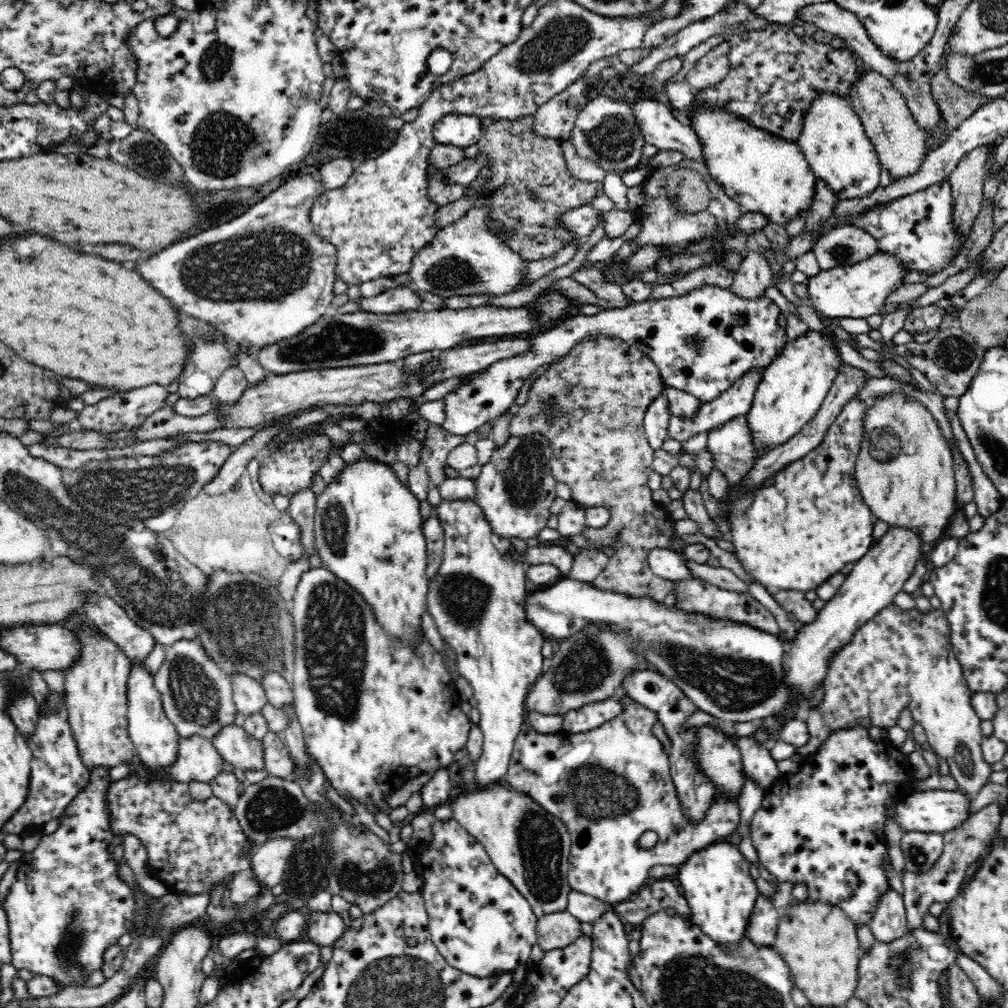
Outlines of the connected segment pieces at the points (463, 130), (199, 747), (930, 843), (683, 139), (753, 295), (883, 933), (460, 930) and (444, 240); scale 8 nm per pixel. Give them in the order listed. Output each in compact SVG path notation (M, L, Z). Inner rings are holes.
M446 114L435 124L435 142L458 148L468 148L477 144L483 131L480 119L481 117L468 114Z
M188 736L180 738L178 746L178 759L167 771L170 779L180 783L210 783L224 772L225 761L211 740L203 736Z
M903 831L900 848L903 852L905 868L912 874L928 872L940 858L943 846L942 834Z
M663 98L640 99L633 109L642 137L648 144L653 144L660 151L679 150L688 160L704 162L700 137Z
M760 250L744 252L734 284L728 289L740 299L760 299L765 296L766 288L773 287L773 276L768 260Z
M892 887L878 900L876 914L868 925L878 942L892 942L906 934L905 904Z
M455 819L436 820L432 826L432 842L426 846L418 862L424 866L424 886L421 896L429 918L431 939L447 963L466 975L492 977L496 970L514 971L530 958L531 950L537 947L538 917L530 903L516 890L503 874L497 871L486 849L472 837Z
M491 206L472 208L460 220L441 228L435 237L412 257L409 279L419 290L443 299L452 296L488 294L501 296L526 287L522 279L528 262L488 230L487 215Z

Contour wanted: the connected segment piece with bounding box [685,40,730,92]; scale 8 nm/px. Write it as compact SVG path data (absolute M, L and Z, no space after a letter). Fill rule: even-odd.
M728 40L721 42L698 59L696 66L686 74L685 80L694 92L714 86L728 76L729 48Z

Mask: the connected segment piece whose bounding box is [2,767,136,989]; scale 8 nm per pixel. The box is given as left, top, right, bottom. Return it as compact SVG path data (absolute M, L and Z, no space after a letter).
M106 767L93 769L89 786L66 806L61 824L53 834L43 836L37 847L23 853L18 865L16 882L12 884L6 902L2 905L7 914L10 937L11 964L17 970L30 970L33 974L52 977L58 987L80 985L102 967L104 951L122 934L129 932L136 910L135 893L118 876L116 861L108 852L114 835L110 827L110 808L106 792L112 781Z

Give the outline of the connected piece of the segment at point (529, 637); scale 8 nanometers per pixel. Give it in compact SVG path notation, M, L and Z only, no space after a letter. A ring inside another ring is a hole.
M441 500L440 504L434 508L433 511L436 517L440 519L440 525L444 529L444 553L440 566L436 574L429 579L428 594L427 594L427 611L434 619L441 638L450 646L456 653L456 666L460 677L465 678L472 687L473 696L478 701L477 708L480 712L479 727L483 732L483 750L480 759L476 762L476 776L474 776L473 786L478 787L490 787L491 785L498 785L505 779L507 769L509 768L511 754L513 752L513 744L516 737L519 735L522 723L526 720L526 712L524 710L524 702L527 698L529 690L532 688L536 679L543 673L545 667L547 667L547 660L542 655L542 644L547 639L536 627L532 626L531 622L526 617L526 609L524 609L524 598L526 598L527 591L524 589L526 586L526 566L516 559L509 558L507 551L511 548L509 540L506 540L502 536L498 536L495 532L492 532L490 523L485 519L484 513L480 508L480 505L473 500Z

